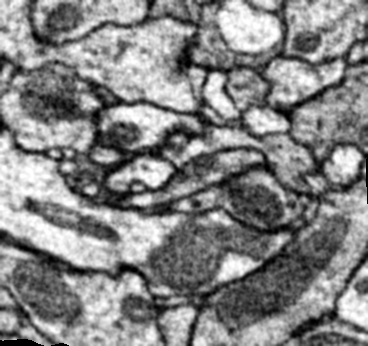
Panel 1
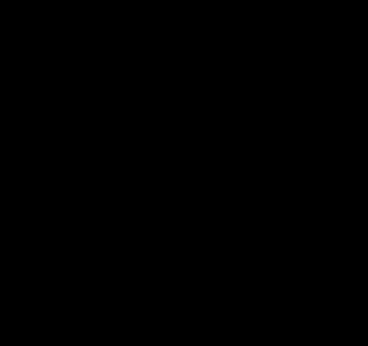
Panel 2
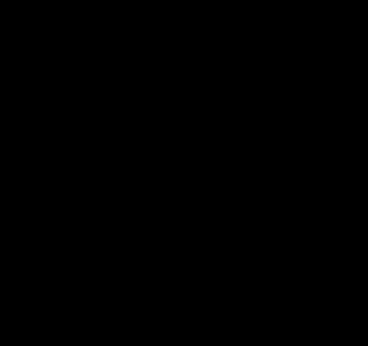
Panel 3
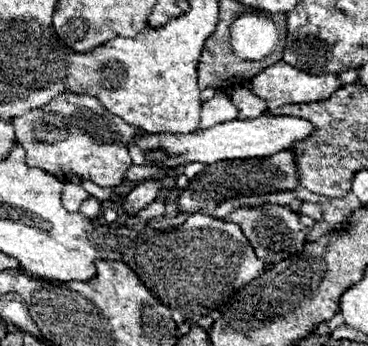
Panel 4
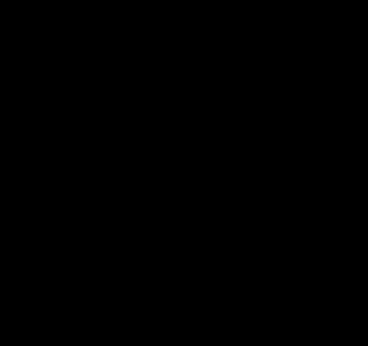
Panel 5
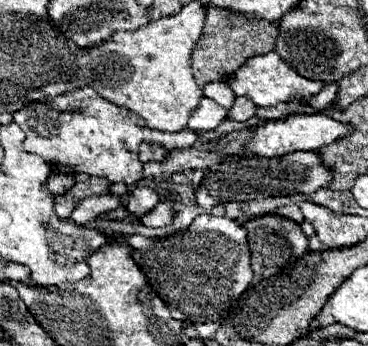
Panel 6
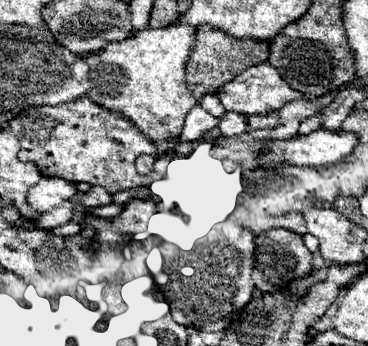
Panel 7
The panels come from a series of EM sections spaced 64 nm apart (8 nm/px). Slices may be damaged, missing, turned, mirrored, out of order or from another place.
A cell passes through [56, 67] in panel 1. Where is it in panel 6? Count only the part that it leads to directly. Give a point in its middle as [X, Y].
[77, 132]

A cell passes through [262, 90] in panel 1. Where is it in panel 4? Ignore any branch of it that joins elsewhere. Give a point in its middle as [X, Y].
[251, 108]

